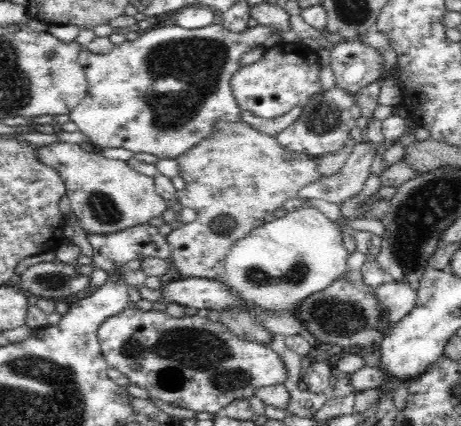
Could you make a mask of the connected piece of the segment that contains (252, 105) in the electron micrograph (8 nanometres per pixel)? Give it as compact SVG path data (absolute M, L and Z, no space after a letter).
M281 41L264 50L259 59L241 66L233 74L230 84L236 102L242 110L250 111L263 119L277 119L321 90L320 71L320 57L314 45L309 42Z

